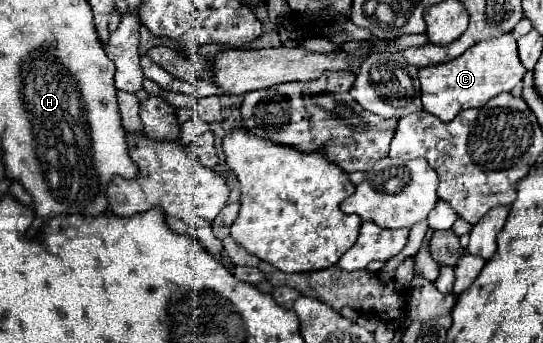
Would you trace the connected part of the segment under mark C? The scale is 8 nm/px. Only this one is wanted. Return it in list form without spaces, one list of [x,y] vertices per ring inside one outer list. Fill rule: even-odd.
[[[513,34],[477,42],[473,48],[465,50],[465,54],[461,54],[459,58],[455,58],[451,62],[429,66],[429,68],[419,68],[423,110],[433,116],[439,116],[439,120],[449,122],[461,110],[479,108],[487,100],[495,98],[497,94],[511,92],[521,82],[525,72],[527,70],[519,60]]]

